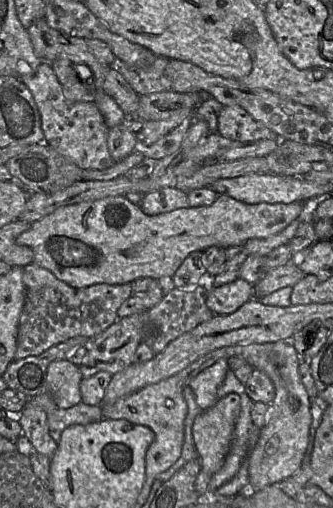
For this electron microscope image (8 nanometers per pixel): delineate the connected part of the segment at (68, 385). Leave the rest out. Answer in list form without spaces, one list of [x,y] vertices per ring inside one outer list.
[[[67,359],[55,360],[47,368],[47,392],[59,408],[71,408],[82,401],[79,366]]]

